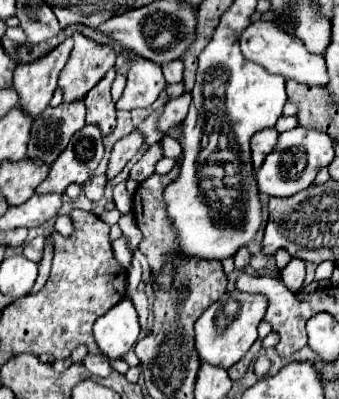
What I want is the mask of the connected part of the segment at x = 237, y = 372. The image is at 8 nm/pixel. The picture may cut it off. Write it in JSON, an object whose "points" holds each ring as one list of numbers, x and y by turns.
{"points":[[260,340,252,346,252,350,244,356,244,360,240,360,240,364,234,364,232,366,232,370,228,370,228,374,230,374,230,380,232,382,238,382,238,380,242,380,244,378,244,374,248,372,248,368,250,368,250,364,252,364,252,360,256,358,256,354,258,354,258,350,260,350,262,346,260,346]]}

